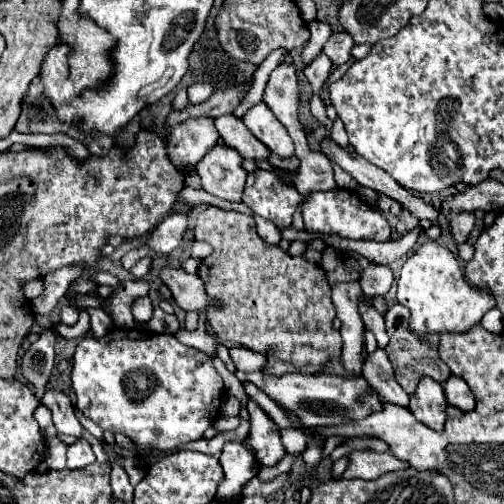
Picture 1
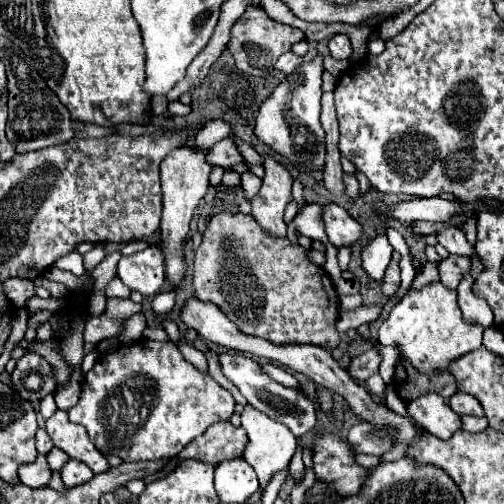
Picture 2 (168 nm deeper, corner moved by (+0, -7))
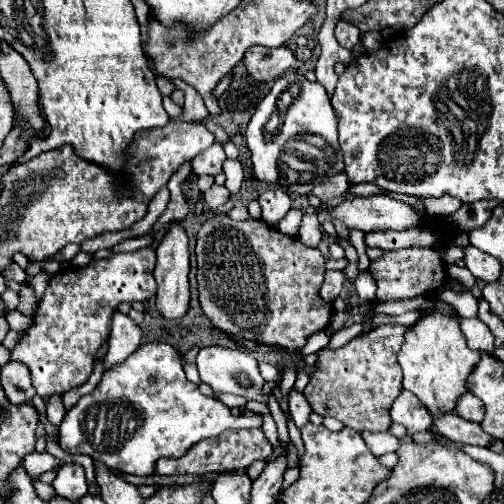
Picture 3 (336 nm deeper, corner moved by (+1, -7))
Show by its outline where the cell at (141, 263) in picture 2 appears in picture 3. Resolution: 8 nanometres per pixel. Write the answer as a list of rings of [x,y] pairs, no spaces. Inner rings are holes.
[[[155,250],[113,254],[103,260],[91,260],[87,266],[65,266],[51,276],[41,302],[37,304],[33,324],[21,334],[11,350],[11,360],[23,362],[41,398],[65,394],[89,380],[95,368],[97,350],[109,340],[111,318],[121,302],[147,300],[155,296],[153,278]]]

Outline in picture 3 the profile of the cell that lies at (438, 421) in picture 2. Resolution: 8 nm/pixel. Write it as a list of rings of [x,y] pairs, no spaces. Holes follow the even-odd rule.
[[[457,414],[441,416],[441,420],[433,420],[433,426],[437,428],[439,434],[443,434],[447,440],[457,444],[473,444],[473,446],[489,448],[495,442],[493,436],[483,432],[481,424],[461,420]]]

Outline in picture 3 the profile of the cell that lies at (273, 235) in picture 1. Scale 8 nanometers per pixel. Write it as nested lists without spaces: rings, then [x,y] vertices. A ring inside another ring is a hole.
[[[275,188],[273,192],[265,192],[259,196],[259,204],[263,210],[263,220],[267,224],[277,224],[291,208],[291,198],[285,190]]]

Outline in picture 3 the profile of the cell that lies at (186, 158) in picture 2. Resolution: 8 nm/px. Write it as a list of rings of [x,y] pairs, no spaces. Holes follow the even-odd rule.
[[[173,224],[171,230],[165,234],[165,238],[157,246],[157,266],[155,266],[155,280],[157,280],[157,300],[155,306],[159,314],[167,320],[183,318],[189,310],[189,248],[187,248],[187,234],[181,226]]]

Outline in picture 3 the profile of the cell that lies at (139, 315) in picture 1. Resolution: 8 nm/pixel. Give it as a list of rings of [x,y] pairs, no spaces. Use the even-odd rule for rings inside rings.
[[[115,312],[111,338],[109,338],[109,350],[103,360],[103,372],[121,364],[129,354],[133,354],[135,348],[139,348],[139,342],[141,342],[141,328],[129,316]]]

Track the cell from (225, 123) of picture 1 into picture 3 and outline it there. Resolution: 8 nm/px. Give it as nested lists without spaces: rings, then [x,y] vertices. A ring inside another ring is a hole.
[[[213,144],[211,148],[207,148],[205,152],[201,152],[199,156],[195,156],[191,160],[191,172],[195,176],[203,176],[203,174],[219,174],[221,172],[221,164],[225,162],[225,152],[221,148],[221,144]]]

